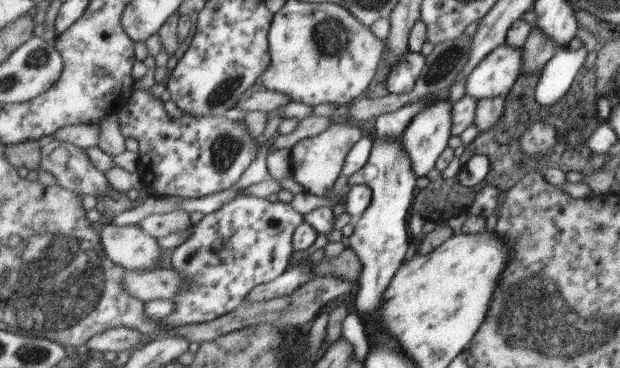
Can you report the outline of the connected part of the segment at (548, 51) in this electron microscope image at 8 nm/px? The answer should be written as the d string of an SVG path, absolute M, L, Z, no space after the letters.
M538 26L531 28L523 48L520 68L526 74L541 71L554 54L560 50L560 46L556 42L552 42L544 32L540 32Z

